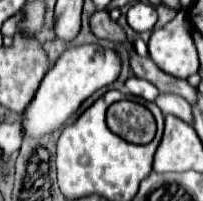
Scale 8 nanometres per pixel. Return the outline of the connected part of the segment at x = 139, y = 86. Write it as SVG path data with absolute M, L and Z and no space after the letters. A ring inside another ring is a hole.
M135 76L128 78L125 86L132 95L144 98L148 102L152 102L158 96L158 88L154 84ZM132 82L134 82L134 86L132 86Z

